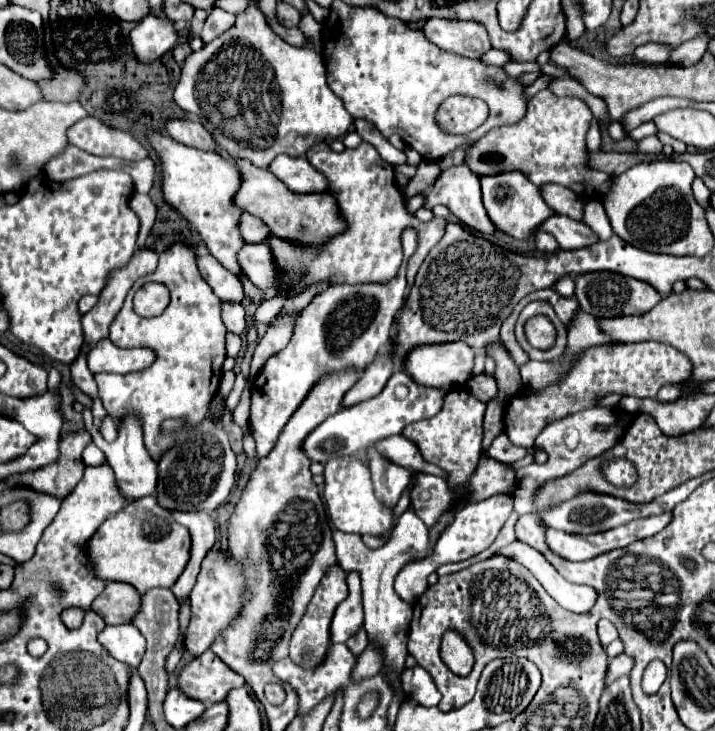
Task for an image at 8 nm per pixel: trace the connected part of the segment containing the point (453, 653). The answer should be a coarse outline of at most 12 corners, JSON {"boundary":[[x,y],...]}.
{"boundary":[[446,632],[442,662],[458,676],[474,664],[472,648],[458,632]]}

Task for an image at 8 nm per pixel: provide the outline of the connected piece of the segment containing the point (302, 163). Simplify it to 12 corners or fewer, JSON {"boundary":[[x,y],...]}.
{"boundary":[[276,156],[268,170],[292,192],[324,192],[326,178],[302,158]]}

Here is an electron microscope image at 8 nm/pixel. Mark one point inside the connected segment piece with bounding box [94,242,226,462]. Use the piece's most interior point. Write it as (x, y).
(188, 337)

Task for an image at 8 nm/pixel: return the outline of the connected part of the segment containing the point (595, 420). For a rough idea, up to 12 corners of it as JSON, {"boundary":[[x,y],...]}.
{"boundary":[[596,406],[544,428],[548,462],[518,468],[514,510],[532,512],[542,482],[612,448],[624,432]]}

